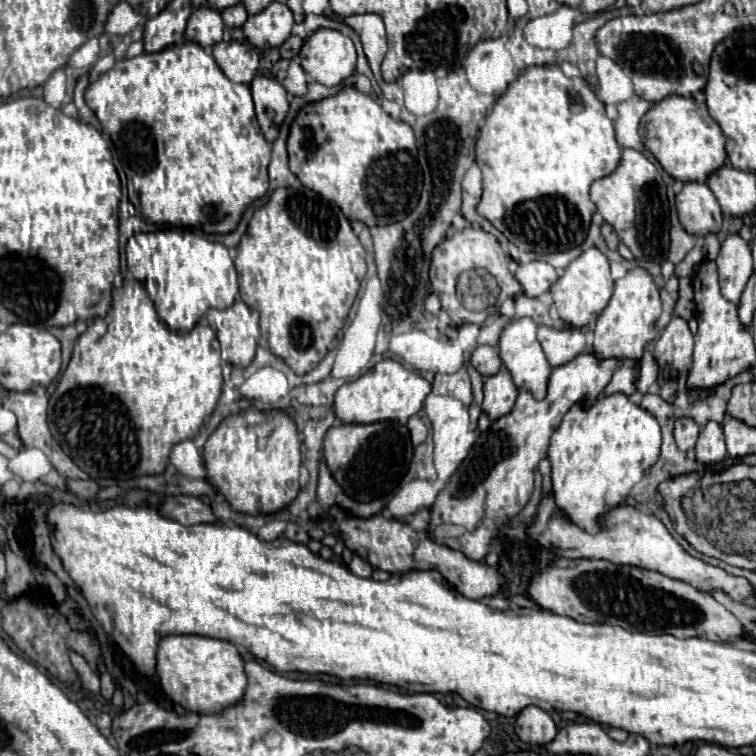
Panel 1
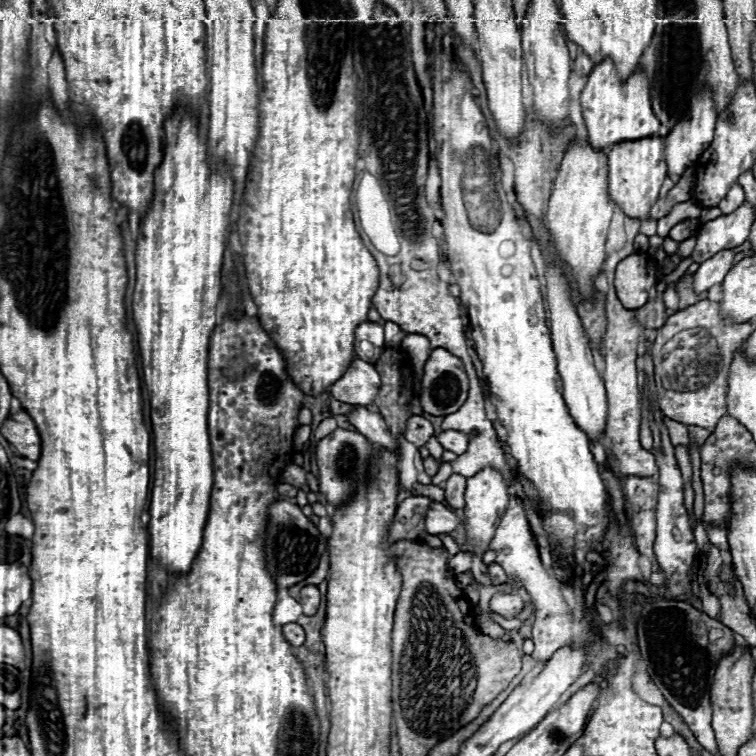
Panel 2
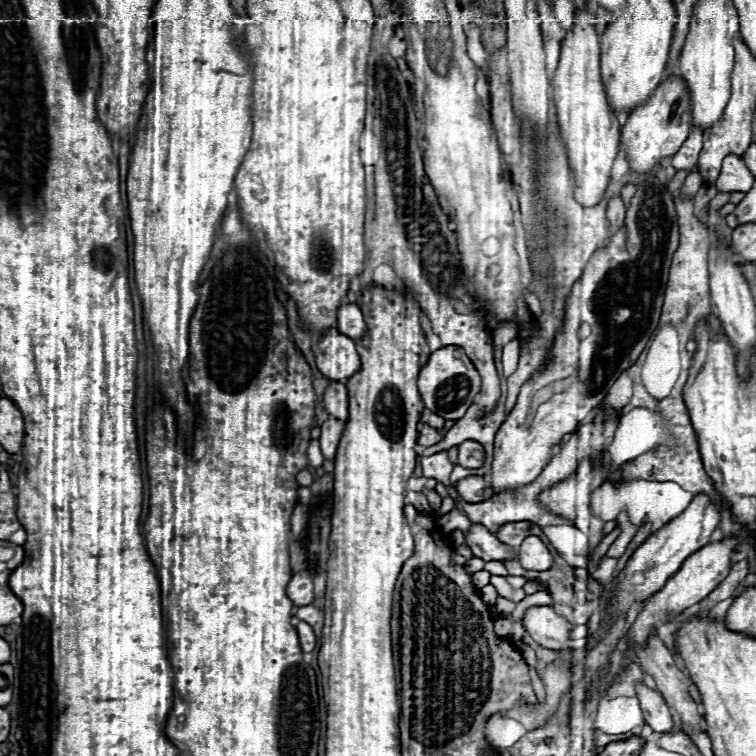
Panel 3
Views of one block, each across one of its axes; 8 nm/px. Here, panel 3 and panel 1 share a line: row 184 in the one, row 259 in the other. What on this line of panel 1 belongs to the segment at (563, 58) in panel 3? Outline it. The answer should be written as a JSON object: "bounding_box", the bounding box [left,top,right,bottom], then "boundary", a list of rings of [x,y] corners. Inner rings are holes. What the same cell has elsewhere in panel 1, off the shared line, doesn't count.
{"bounding_box":[550,248,614,328],"boundary":[[[588,248],[584,250],[564,272],[562,278],[550,288],[554,304],[558,308],[560,318],[574,328],[584,328],[592,320],[598,318],[598,314],[606,308],[610,296],[614,290],[614,280],[610,276],[610,266],[608,258],[598,250],[598,248]]]}

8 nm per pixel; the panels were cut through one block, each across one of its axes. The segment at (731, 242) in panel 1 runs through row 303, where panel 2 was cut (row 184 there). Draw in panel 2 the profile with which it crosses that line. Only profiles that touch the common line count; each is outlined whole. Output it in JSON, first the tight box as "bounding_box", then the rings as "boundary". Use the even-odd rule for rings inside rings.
{"bounding_box":[718,184,744,214],"boundary":[[[732,184],[730,190],[728,190],[728,194],[726,194],[726,198],[720,202],[718,208],[722,210],[722,214],[730,214],[730,212],[734,212],[742,202],[744,202],[744,190],[740,188],[740,184]]]}

